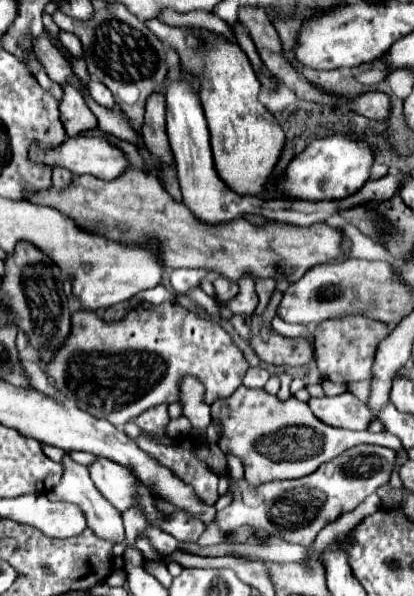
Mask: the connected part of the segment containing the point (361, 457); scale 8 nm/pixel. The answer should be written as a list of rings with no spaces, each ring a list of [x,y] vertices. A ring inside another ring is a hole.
[[[360,444],[344,450],[344,454],[320,466],[316,472],[296,480],[276,480],[264,486],[248,486],[246,480],[230,484],[234,490],[234,502],[216,514],[214,524],[222,532],[230,532],[242,524],[252,524],[258,532],[280,536],[292,544],[310,546],[324,524],[334,522],[344,512],[354,510],[366,496],[390,482],[396,466],[396,452],[386,446]],[[282,502],[282,506],[278,506]]]

